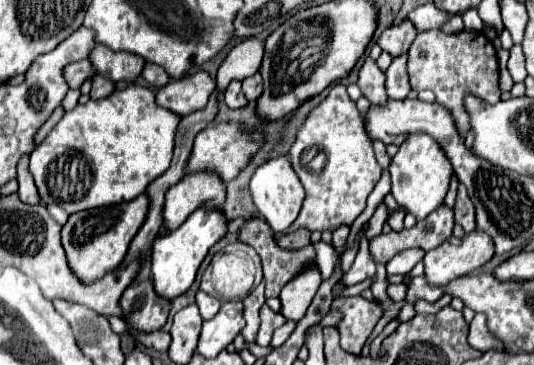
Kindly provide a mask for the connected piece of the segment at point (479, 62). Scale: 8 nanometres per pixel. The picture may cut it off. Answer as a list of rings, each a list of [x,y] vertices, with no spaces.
[[[428,30],[418,34],[408,50],[408,76],[414,90],[432,90],[436,94],[436,102],[452,112],[460,136],[464,138],[470,132],[464,96],[476,96],[486,104],[496,104],[500,100],[496,50],[482,32],[462,30],[458,34],[444,34],[440,30]]]

